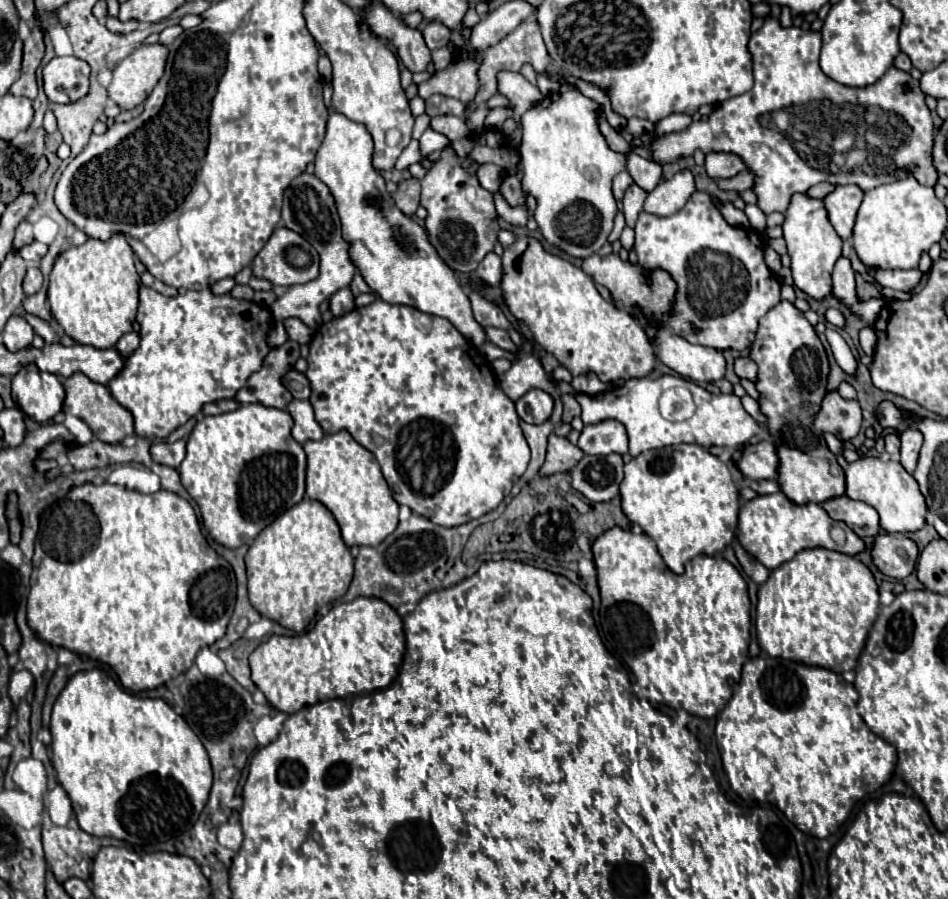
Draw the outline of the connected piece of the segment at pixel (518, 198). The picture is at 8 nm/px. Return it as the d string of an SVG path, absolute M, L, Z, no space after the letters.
M518 172L518 176L508 176L506 174L504 180L502 180L502 186L500 186L500 192L504 194L508 204L512 204L512 206L524 204L524 198L526 198L526 194L520 188L520 178L522 178L522 172Z

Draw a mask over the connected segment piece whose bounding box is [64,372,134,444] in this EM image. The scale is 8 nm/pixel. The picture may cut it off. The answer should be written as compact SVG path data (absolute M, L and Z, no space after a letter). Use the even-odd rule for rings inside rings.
M78 372L78 374L72 374L70 378L64 380L64 388L66 388L64 412L82 418L90 426L90 430L94 432L94 438L108 442L108 444L120 444L126 436L134 436L132 414L114 400L114 396L110 394L110 390L104 384L92 382L90 378L86 378L84 374Z

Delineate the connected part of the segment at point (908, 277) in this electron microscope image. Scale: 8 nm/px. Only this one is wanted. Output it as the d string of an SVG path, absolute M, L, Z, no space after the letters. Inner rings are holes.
M868 268L874 276L874 280L880 284L880 286L886 286L886 288L892 288L892 290L898 290L898 292L904 292L904 290L912 290L916 288L916 284L920 282L922 278L922 272L916 268L916 270L882 270L882 268Z

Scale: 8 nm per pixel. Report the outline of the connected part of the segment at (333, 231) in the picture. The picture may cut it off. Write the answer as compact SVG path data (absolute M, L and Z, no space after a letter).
M306 172L300 174L296 180L292 180L292 184L284 192L282 224L286 228L294 230L296 234L300 234L302 238L306 238L306 242L310 242L316 248L316 252L320 254L320 276L318 276L318 280L312 280L308 284L286 288L276 298L276 302L270 306L270 312L276 320L286 320L286 318L296 316L306 326L316 330L318 328L318 324L316 324L318 306L322 304L322 300L330 298L340 288L350 286L352 276L356 272L356 266L350 262L350 256L348 256L348 244L344 242L342 232L340 232L340 220L338 220L334 198L328 190L328 186L324 182L320 182L314 174L306 174Z

